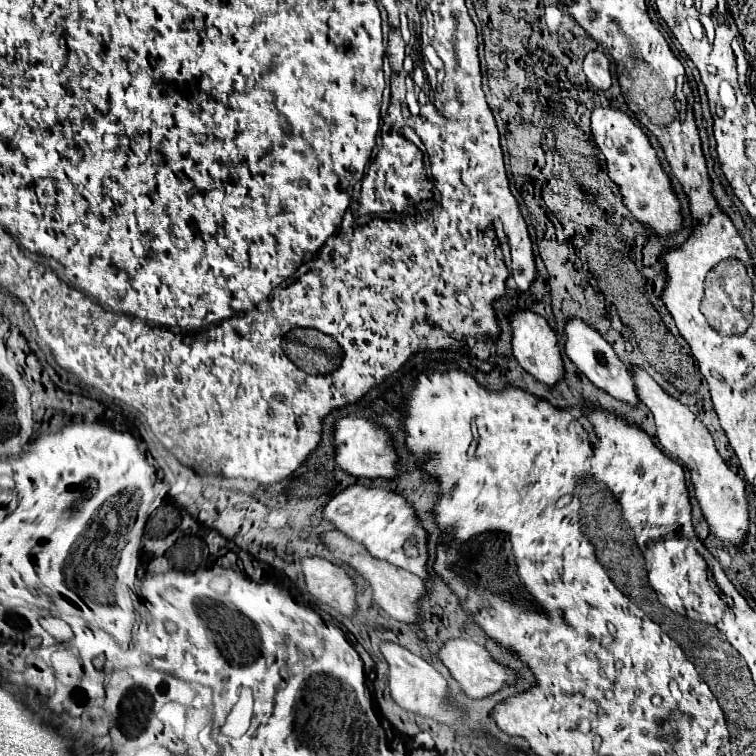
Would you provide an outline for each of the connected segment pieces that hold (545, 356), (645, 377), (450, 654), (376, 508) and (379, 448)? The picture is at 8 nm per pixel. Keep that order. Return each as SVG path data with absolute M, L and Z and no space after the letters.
M514 309L508 315L508 321L512 327L512 351L516 361L544 385L554 385L556 381L560 381L564 375L564 367L558 349L558 337L554 329L548 325L548 321L542 315L536 315L526 309Z
M638 365L630 367L630 375L636 387L636 397L640 403L644 403L656 421L658 429L658 441L662 449L678 459L692 475L692 483L696 489L696 499L700 501L700 507L704 511L706 521L710 523L710 531L724 543L740 545L746 531L748 531L748 503L746 503L746 489L744 479L738 477L728 469L724 459L718 455L712 435L702 425L702 421L680 401L674 401L670 395L662 391L662 387Z
M454 639L454 641L444 643L444 647L440 647L440 651L438 651L438 659L446 665L450 675L456 679L462 693L470 699L482 699L486 695L492 695L500 687L504 687L508 681L514 679L514 673L510 669L498 665L496 661L492 661L492 657L488 655L488 651L482 645L476 645L466 639Z
M350 485L324 505L324 519L328 519L338 531L348 535L352 541L362 543L374 557L394 563L426 579L426 531L418 523L412 505L402 495L396 495L388 489Z
M342 417L334 423L334 459L342 471L346 471L358 479L360 477L392 479L398 475L398 469L394 465L396 453L392 449L390 435L384 429L374 427L366 417L356 417L356 419Z

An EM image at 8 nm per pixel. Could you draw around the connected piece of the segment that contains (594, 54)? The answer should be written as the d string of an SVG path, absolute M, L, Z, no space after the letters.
M590 51L584 59L584 73L588 81L598 87L598 89L608 89L612 79L610 79L610 63L608 57L600 51Z

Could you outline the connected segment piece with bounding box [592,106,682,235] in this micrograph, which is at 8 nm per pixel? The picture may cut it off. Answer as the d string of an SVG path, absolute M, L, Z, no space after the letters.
M608 106L597 107L592 113L592 135L594 143L606 157L608 175L612 177L612 181L620 185L624 201L632 215L640 223L648 225L656 235L676 233L682 223L680 201L676 199L676 195L672 195L670 179L662 171L656 151L652 149L644 131L638 125L634 125L634 121L626 113Z

